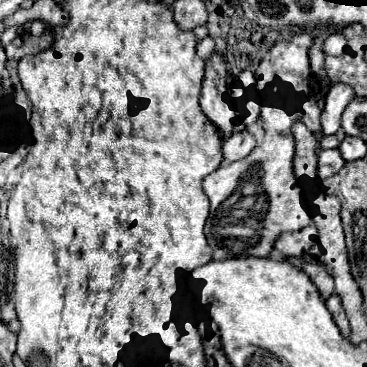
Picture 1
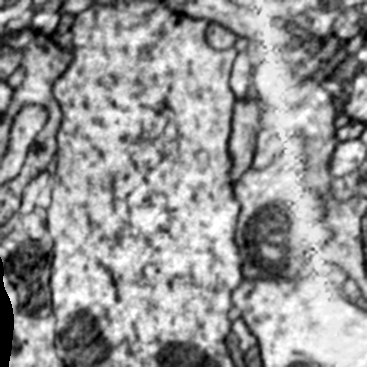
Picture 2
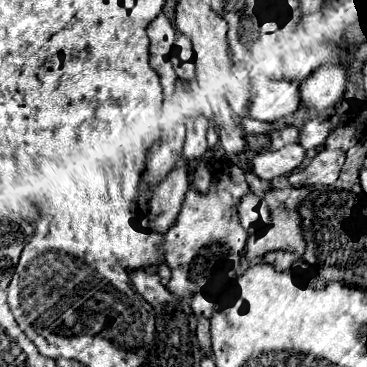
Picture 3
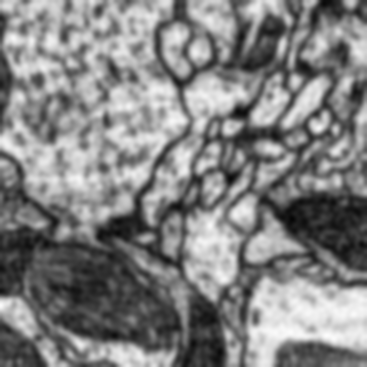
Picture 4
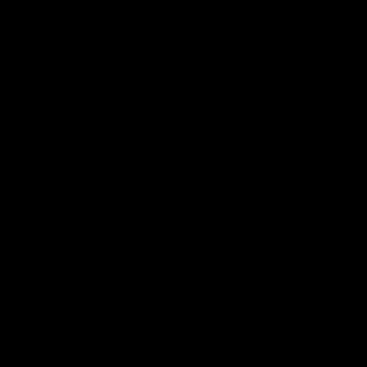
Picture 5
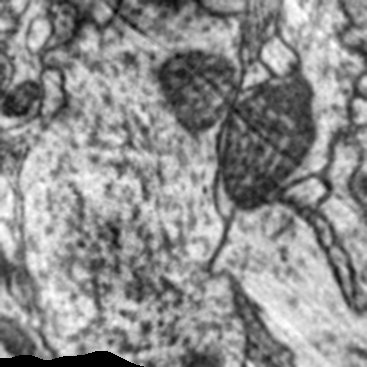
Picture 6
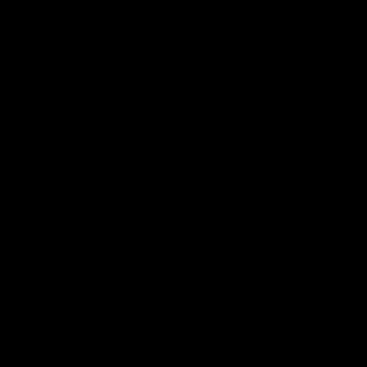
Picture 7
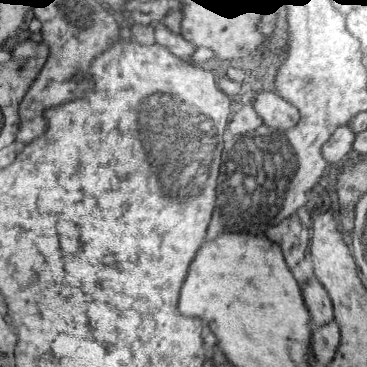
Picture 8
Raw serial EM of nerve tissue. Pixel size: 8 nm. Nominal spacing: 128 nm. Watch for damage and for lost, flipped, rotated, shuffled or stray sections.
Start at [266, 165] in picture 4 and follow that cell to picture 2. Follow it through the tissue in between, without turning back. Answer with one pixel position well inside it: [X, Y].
[349, 156]

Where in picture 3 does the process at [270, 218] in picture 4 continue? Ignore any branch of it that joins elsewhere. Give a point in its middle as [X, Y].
[282, 232]

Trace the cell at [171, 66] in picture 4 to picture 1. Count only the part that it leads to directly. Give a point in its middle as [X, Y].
[191, 13]

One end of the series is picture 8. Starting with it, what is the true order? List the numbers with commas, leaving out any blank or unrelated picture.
8, 6, 1, 2, 3, 4

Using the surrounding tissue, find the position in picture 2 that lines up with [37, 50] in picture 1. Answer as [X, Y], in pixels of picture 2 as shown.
[71, 65]

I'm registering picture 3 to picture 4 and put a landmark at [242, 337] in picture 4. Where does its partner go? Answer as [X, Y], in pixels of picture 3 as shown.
[213, 354]

